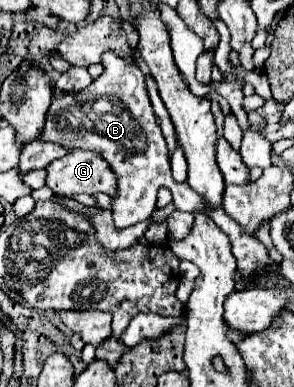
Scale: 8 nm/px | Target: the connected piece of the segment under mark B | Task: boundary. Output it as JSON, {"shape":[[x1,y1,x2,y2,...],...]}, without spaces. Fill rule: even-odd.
{"shape":[[107,51,107,55,103,57,103,67,105,73,95,79,85,91,53,97,41,139,59,143,69,149,93,149,101,157,105,157,105,161,113,167,119,183,119,193,117,197,113,197,115,227,123,229,149,219,155,209,157,191,161,187,167,187,171,189,177,209,189,213,205,213,221,227,221,231,229,235,233,257,237,261,237,271,245,279,257,283,255,279,265,271,265,267,277,269,277,263,269,257,267,247,257,237,245,233,239,223,233,223,223,207,209,207,209,203,201,195,193,193,187,183,177,183,171,177,167,145,157,125,157,117,153,113,139,65,125,63,125,59,117,59,117,55,111,55,111,51]]}

